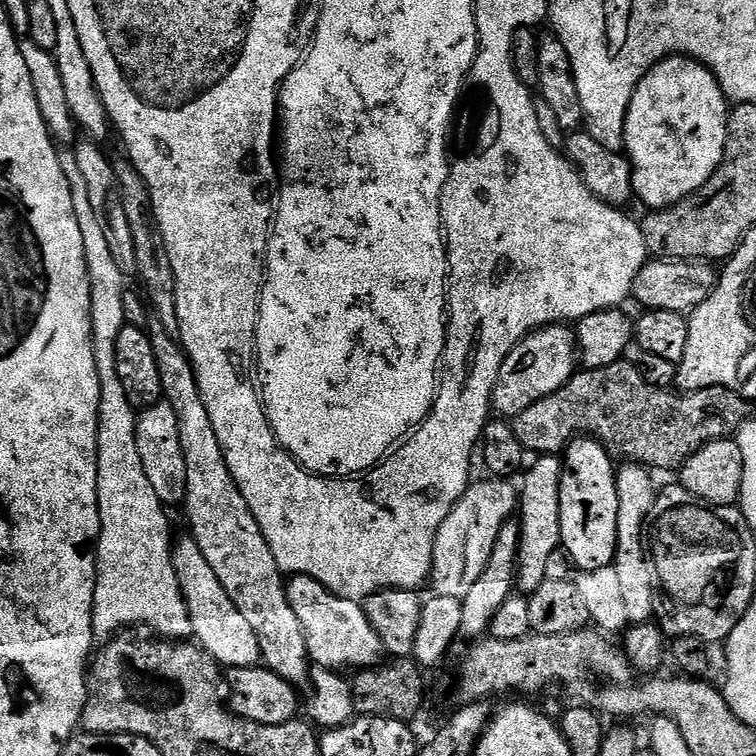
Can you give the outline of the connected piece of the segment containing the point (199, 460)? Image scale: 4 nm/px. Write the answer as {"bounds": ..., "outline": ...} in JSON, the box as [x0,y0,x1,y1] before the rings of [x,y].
{"bounds":[150,320,310,685],"outline":[[[160,320],[151,321],[150,335],[158,374],[162,374],[163,399],[174,406],[174,414],[178,414],[178,438],[186,458],[186,494],[182,508],[188,511],[188,524],[192,527],[189,528],[190,535],[198,542],[202,554],[206,554],[206,562],[210,562],[214,574],[218,574],[222,590],[230,594],[230,602],[242,610],[247,624],[254,629],[254,634],[258,634],[263,663],[274,674],[286,678],[286,682],[307,685],[310,661],[302,622],[298,622],[298,614],[294,614],[288,600],[286,580],[278,562],[274,562],[274,554],[226,466],[218,434],[214,434],[210,414],[206,414],[206,402],[202,402],[188,353]]]}

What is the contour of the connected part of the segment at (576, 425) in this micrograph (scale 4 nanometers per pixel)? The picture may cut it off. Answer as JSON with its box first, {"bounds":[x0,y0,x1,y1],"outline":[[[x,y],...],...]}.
{"bounds":[511,359,750,470],"outline":[[[627,359],[619,360],[614,362],[610,366],[605,368],[589,368],[587,370],[577,371],[575,376],[571,376],[554,394],[550,394],[546,398],[542,398],[538,402],[534,402],[534,406],[530,406],[526,410],[522,410],[522,414],[515,417],[511,421],[512,429],[516,436],[522,442],[525,453],[528,454],[539,454],[542,456],[551,456],[553,454],[560,454],[565,451],[567,445],[571,444],[573,440],[577,439],[581,434],[591,433],[595,439],[599,440],[605,448],[608,449],[609,453],[613,457],[619,458],[619,456],[625,456],[625,461],[633,464],[643,464],[649,469],[657,470],[656,468],[672,468],[672,470],[679,469],[681,464],[690,459],[691,456],[696,453],[699,448],[706,446],[711,440],[722,440],[725,439],[726,433],[724,432],[727,428],[735,429],[737,426],[744,423],[745,420],[749,419],[750,408],[749,401],[743,400],[741,396],[737,396],[735,392],[726,390],[725,388],[708,388],[706,391],[699,394],[677,394],[675,391],[667,388],[659,388],[658,386],[650,386],[650,382],[646,382],[646,378],[641,374],[639,367],[635,363],[628,364]]]}

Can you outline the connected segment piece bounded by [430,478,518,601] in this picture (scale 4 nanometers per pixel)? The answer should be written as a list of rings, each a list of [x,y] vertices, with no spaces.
[[[504,478],[483,479],[477,479],[469,486],[464,497],[452,507],[452,513],[448,515],[446,522],[442,522],[436,535],[430,588],[433,588],[431,591],[437,596],[461,601],[466,594],[470,594],[474,582],[482,578],[486,562],[490,562],[490,554],[494,550],[494,544],[498,542],[498,534],[517,511],[518,488],[515,483]]]

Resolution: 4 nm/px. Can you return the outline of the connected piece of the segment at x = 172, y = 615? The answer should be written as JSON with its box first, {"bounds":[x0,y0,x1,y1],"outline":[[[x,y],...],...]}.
{"bounds":[92,378,192,642],"outline":[[[115,378],[105,379],[100,390],[101,401],[108,402],[112,396],[112,420],[116,423],[116,436],[105,435],[102,440],[103,448],[100,454],[100,469],[98,470],[98,506],[100,507],[100,541],[96,543],[96,589],[94,590],[94,610],[92,611],[92,634],[97,641],[107,642],[120,632],[123,628],[128,628],[131,624],[145,624],[148,628],[153,628],[153,633],[159,634],[161,637],[167,638],[173,642],[184,642],[192,636],[192,627],[190,626],[190,614],[186,610],[186,602],[184,595],[180,589],[180,583],[176,577],[176,571],[172,565],[172,544],[168,536],[164,532],[160,532],[160,511],[162,505],[155,498],[147,498],[148,500],[136,500],[136,488],[142,490],[150,489],[150,478],[146,478],[146,470],[142,470],[142,458],[138,454],[138,442],[136,441],[136,418],[137,409],[132,407],[130,398],[126,394],[126,386],[122,386],[122,382]]]}

